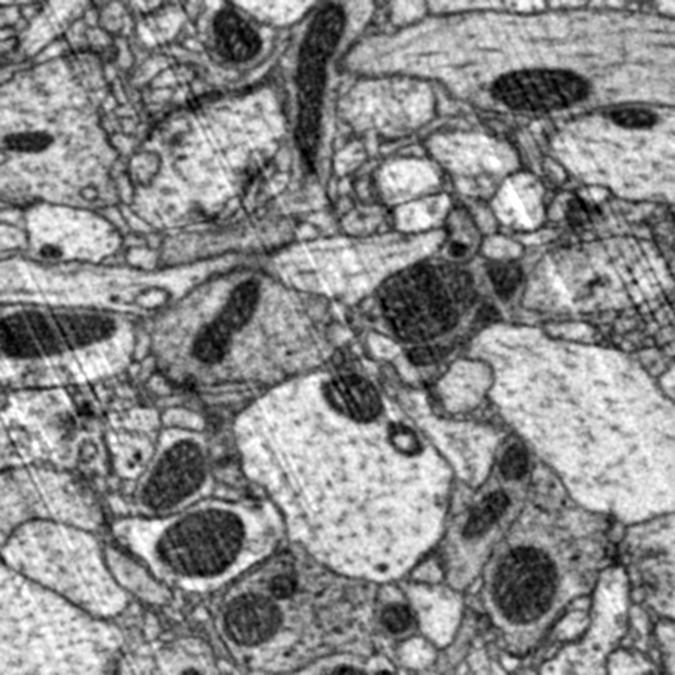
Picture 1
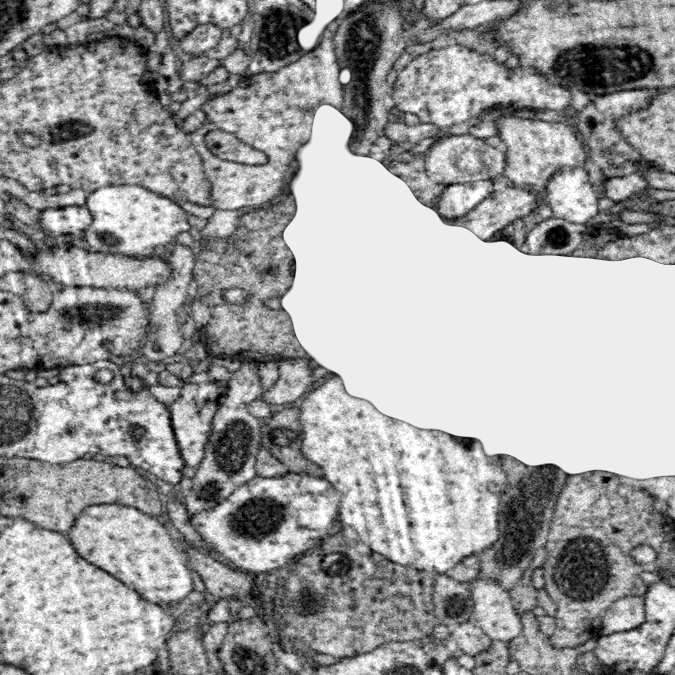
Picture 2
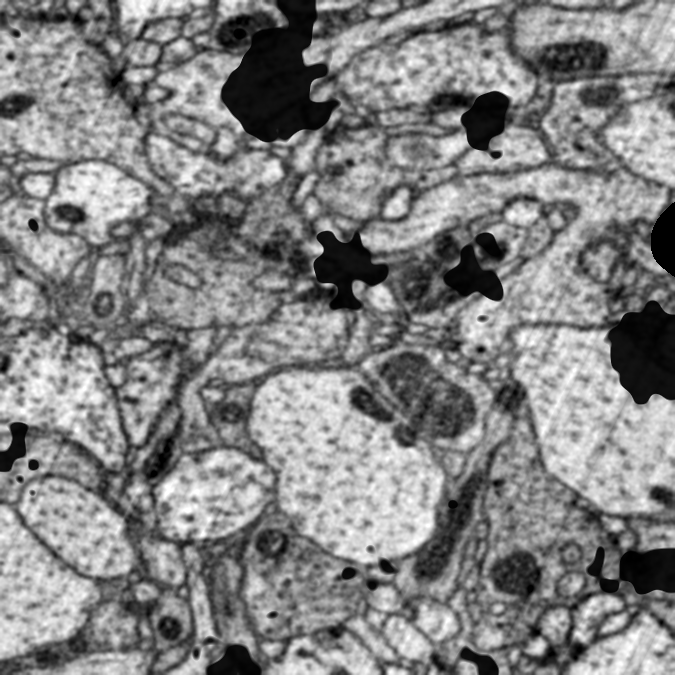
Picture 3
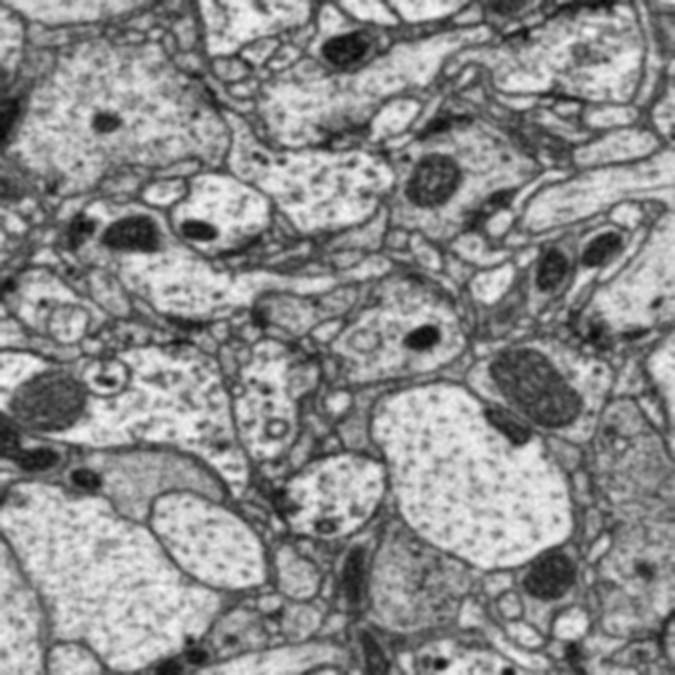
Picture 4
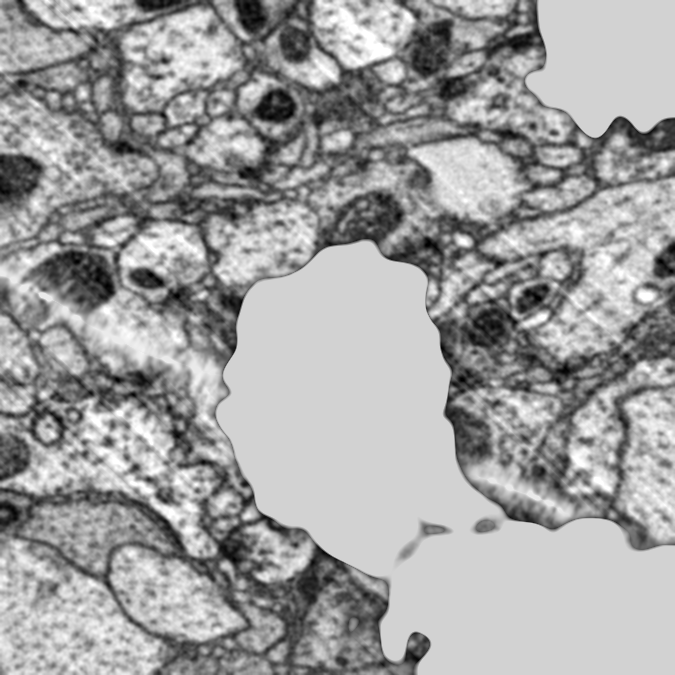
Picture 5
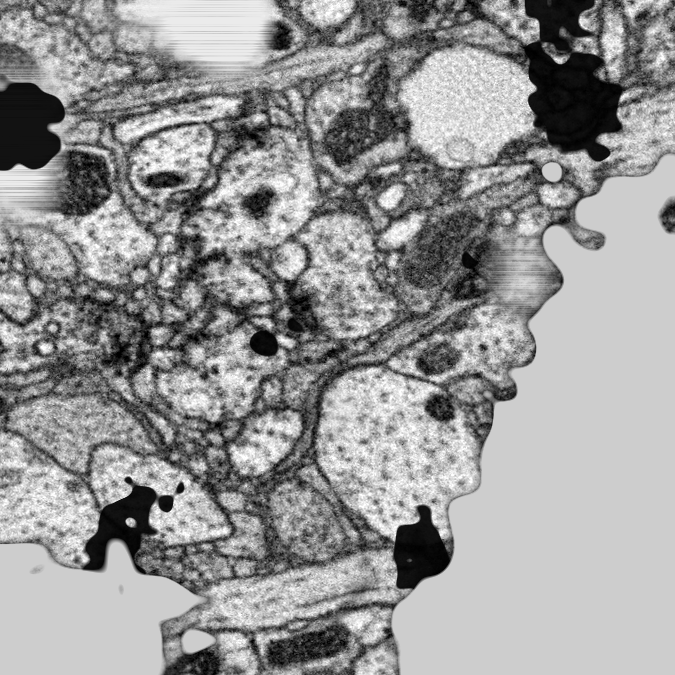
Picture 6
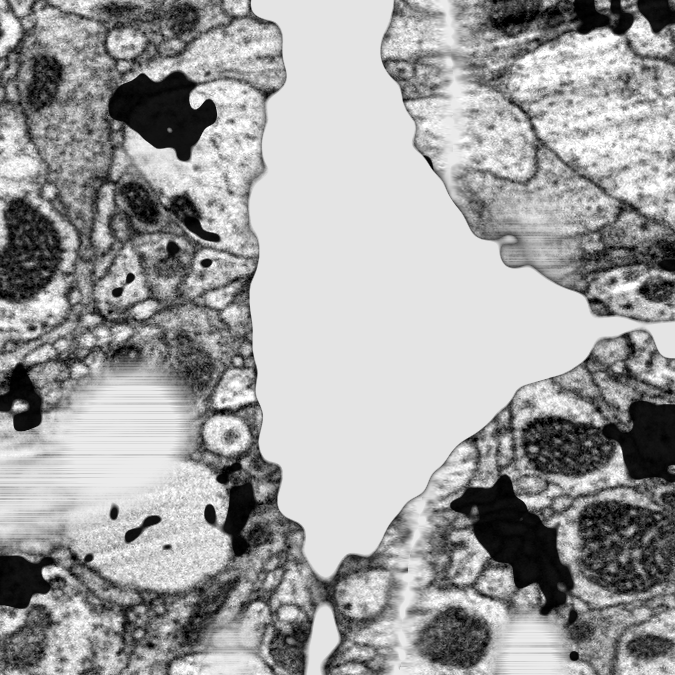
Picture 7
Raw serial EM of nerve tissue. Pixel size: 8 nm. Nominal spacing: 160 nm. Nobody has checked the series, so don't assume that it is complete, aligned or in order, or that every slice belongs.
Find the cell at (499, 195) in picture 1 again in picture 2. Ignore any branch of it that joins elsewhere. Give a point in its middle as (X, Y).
(570, 194)

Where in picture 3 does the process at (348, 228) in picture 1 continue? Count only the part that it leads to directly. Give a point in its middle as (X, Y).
(356, 176)

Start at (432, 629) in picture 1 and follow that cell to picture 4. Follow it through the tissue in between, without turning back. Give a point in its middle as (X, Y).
(573, 623)

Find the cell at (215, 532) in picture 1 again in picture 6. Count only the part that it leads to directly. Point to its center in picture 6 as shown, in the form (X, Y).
(267, 438)

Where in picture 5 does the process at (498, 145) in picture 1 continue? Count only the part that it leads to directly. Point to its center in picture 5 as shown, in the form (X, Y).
(572, 190)

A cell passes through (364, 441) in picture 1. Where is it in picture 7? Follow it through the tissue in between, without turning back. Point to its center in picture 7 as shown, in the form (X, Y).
(236, 178)

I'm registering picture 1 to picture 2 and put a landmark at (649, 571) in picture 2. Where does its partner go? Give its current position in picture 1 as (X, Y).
(600, 594)

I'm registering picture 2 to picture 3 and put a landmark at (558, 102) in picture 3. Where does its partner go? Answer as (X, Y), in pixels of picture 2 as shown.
(607, 106)

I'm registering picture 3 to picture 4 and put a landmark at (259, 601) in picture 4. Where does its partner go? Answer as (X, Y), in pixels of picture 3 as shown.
(140, 593)

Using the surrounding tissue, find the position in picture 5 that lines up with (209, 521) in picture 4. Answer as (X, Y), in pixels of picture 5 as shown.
(150, 572)

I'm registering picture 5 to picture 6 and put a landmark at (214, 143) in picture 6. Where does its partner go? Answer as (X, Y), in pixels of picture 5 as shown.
(223, 237)

